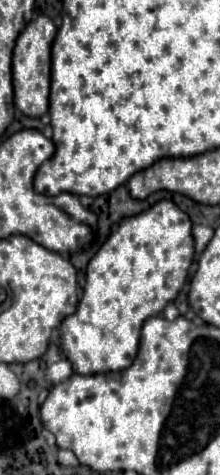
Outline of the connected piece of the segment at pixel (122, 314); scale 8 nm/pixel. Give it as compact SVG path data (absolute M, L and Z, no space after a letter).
M160 200L152 208L140 212L138 216L122 218L118 228L106 238L100 250L92 256L86 268L84 294L76 312L62 320L60 324L60 346L70 360L74 372L96 374L96 372L116 372L124 370L134 362L138 352L140 328L146 318L156 316L172 302L188 274L194 258L194 238L192 222L186 212L182 212L172 200Z

